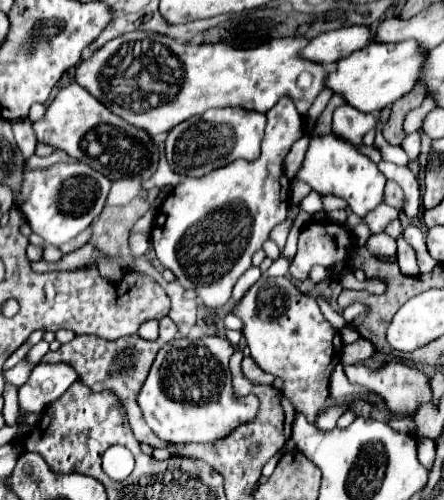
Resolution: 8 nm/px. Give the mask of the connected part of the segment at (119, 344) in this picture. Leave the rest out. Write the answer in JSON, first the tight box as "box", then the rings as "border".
{"box":[43,335,159,445],"border":[[[129,335],[129,337],[121,337],[115,341],[105,341],[101,337],[75,337],[71,343],[65,343],[59,351],[55,353],[47,353],[43,357],[43,363],[69,363],[77,373],[79,379],[91,389],[113,389],[113,393],[121,399],[121,403],[127,409],[127,417],[129,423],[137,435],[137,439],[141,443],[153,443],[157,445],[159,441],[155,441],[153,433],[149,433],[141,409],[137,405],[137,393],[141,389],[141,385],[145,383],[145,377],[155,361],[155,355],[159,351],[159,343],[157,341],[147,341],[141,339],[139,335]]]}

